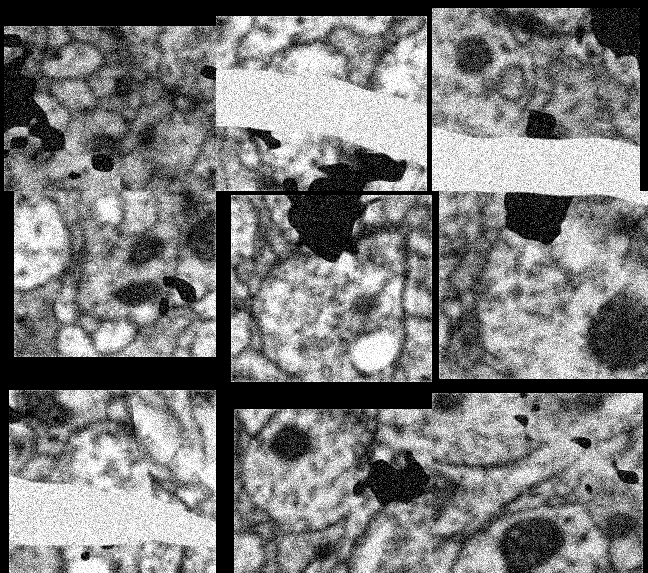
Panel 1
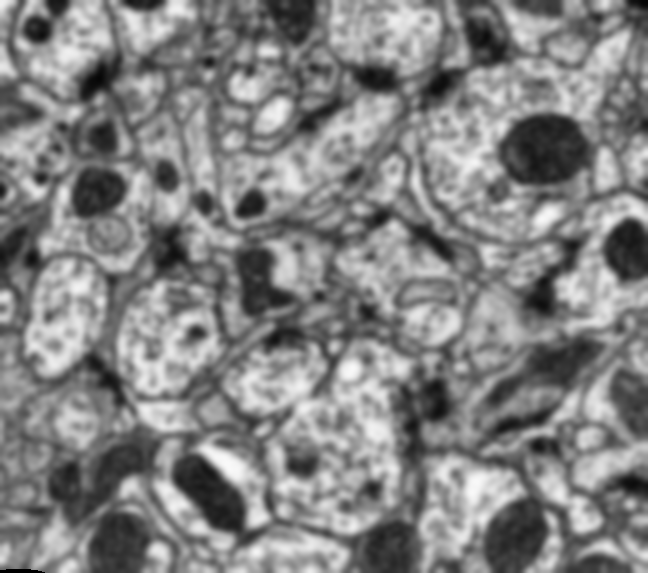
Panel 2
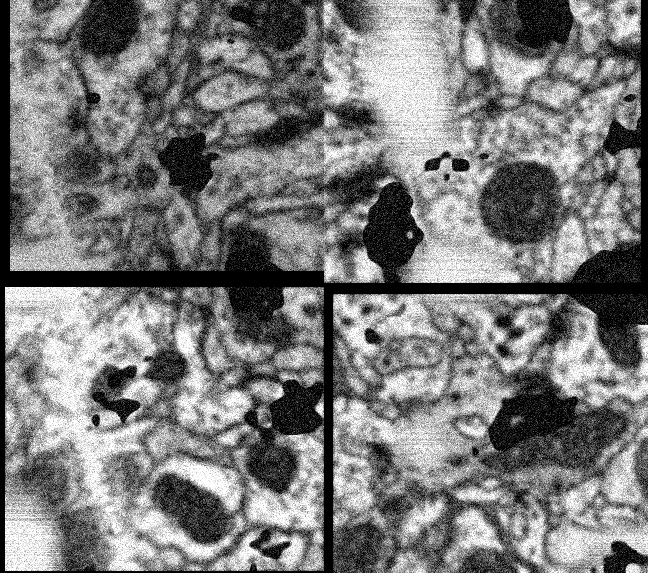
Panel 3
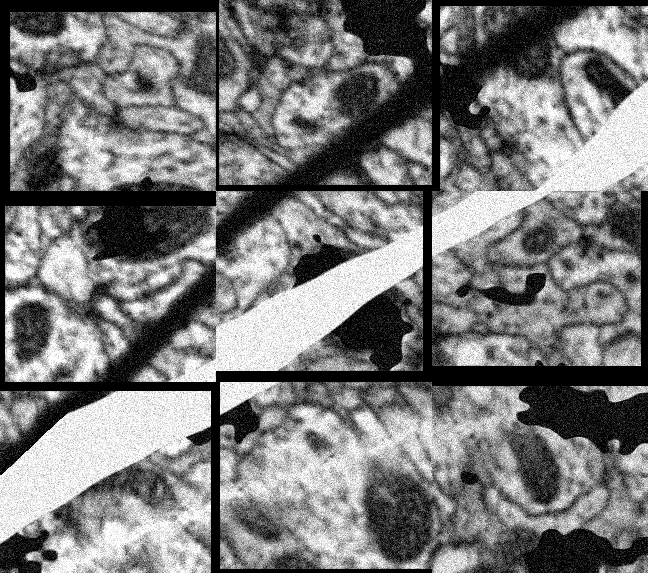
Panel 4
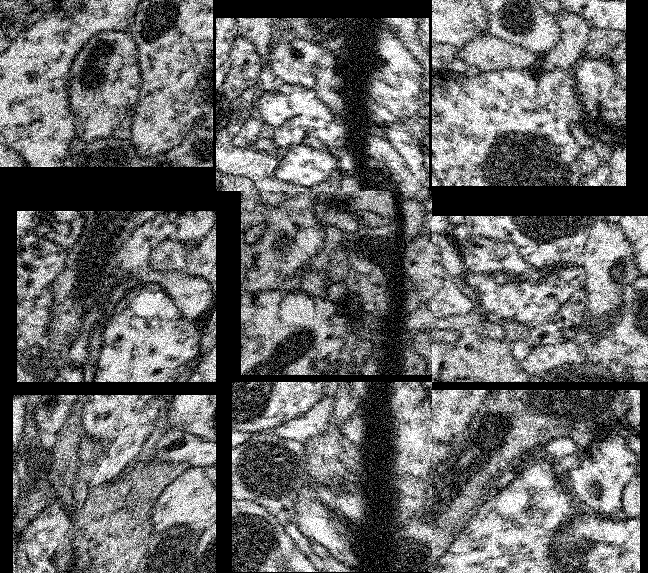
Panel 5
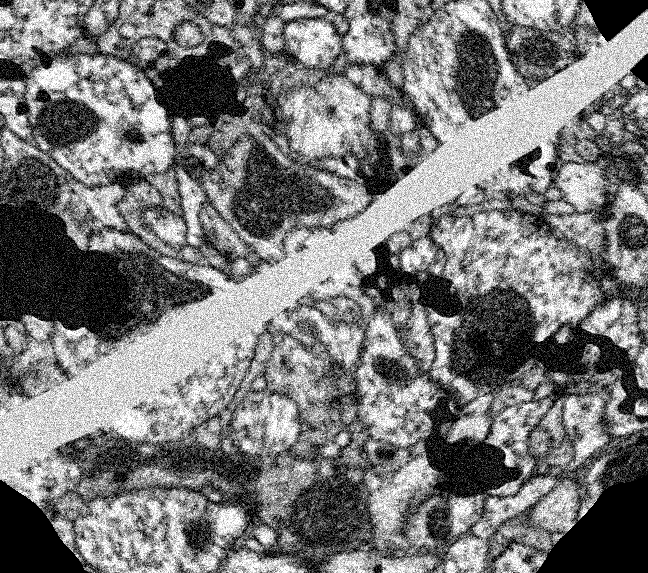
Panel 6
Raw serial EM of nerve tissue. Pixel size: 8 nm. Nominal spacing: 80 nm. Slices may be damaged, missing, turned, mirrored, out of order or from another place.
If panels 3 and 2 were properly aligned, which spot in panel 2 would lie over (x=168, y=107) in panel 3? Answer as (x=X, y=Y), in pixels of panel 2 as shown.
(x=198, y=88)

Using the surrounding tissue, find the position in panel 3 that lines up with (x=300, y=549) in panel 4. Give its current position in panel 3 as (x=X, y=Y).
(x=360, y=518)

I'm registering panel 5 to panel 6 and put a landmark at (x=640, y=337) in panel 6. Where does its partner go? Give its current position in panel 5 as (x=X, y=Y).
(x=610, y=64)

